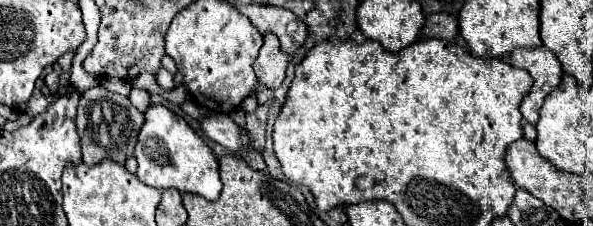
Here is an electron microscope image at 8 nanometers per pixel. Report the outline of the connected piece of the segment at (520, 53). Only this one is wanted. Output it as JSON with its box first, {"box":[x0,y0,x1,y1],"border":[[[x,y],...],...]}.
{"box":[510,46,562,124],"border":[[[544,46],[538,48],[516,48],[510,54],[510,62],[518,68],[526,68],[534,80],[530,94],[522,100],[520,112],[526,122],[536,124],[538,112],[546,100],[546,96],[558,86],[562,76],[562,66],[558,58]]]}

